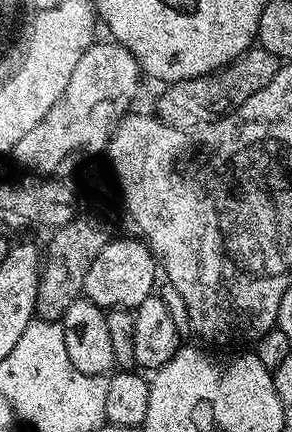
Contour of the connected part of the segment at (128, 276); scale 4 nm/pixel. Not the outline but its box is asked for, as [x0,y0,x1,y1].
[83,238,158,308]

